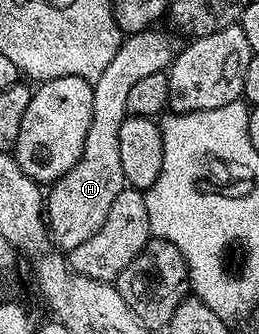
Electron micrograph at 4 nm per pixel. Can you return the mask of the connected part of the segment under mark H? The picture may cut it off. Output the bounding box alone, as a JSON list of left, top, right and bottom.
[45,31,177,250]

